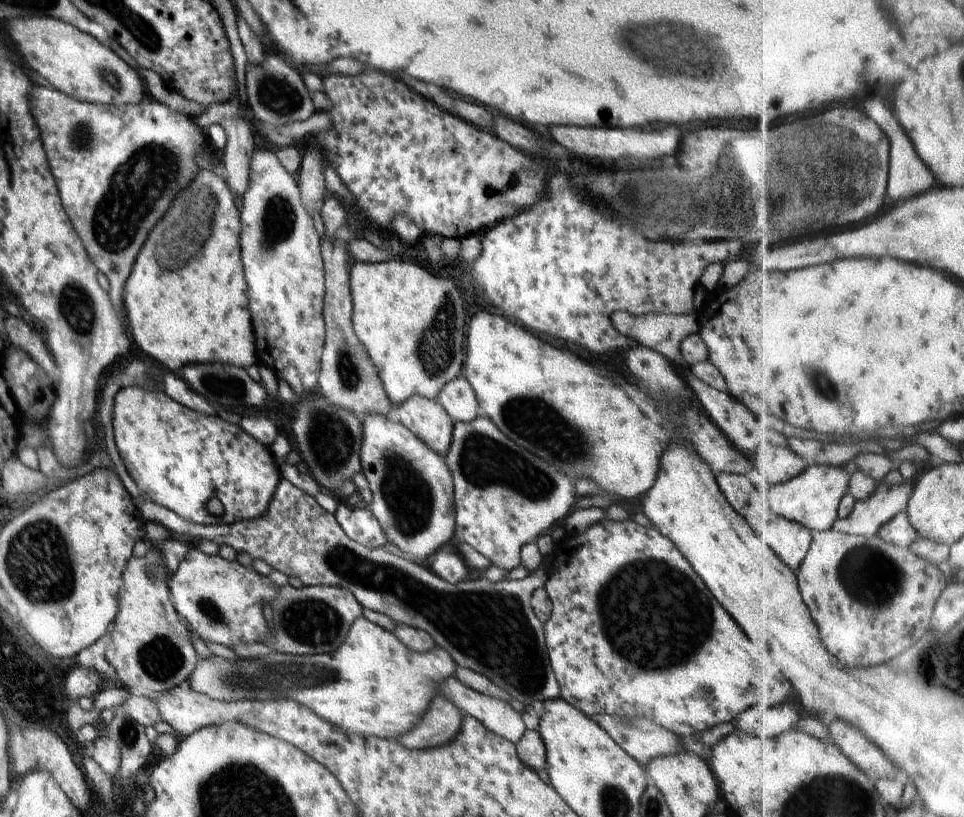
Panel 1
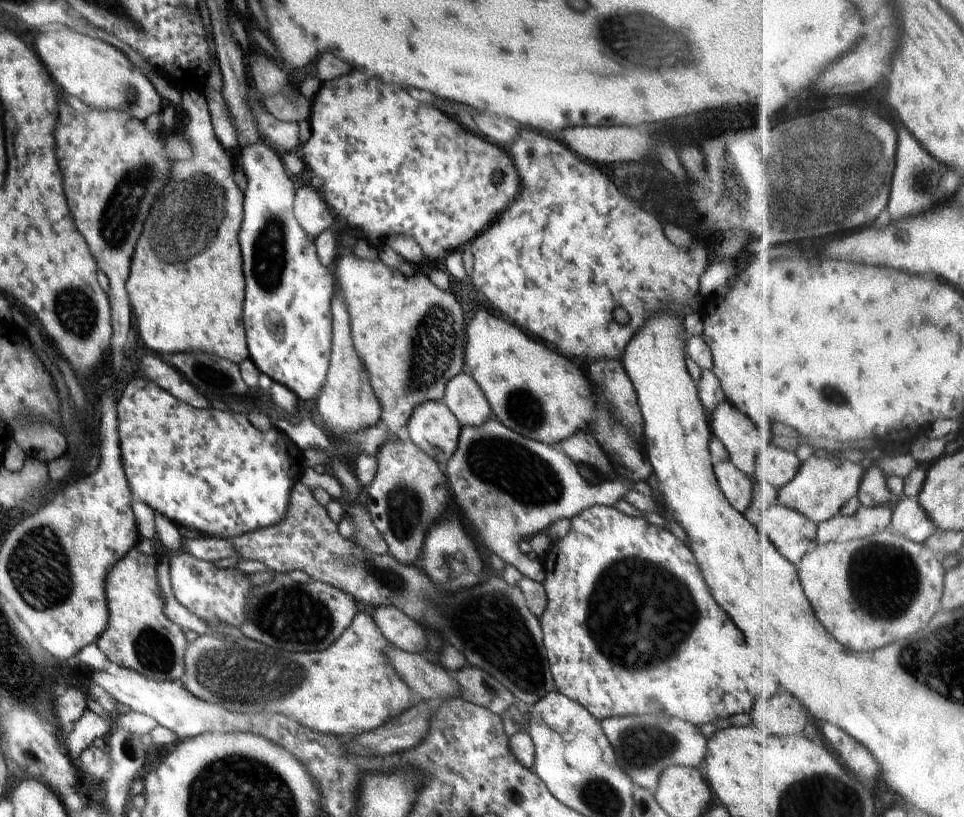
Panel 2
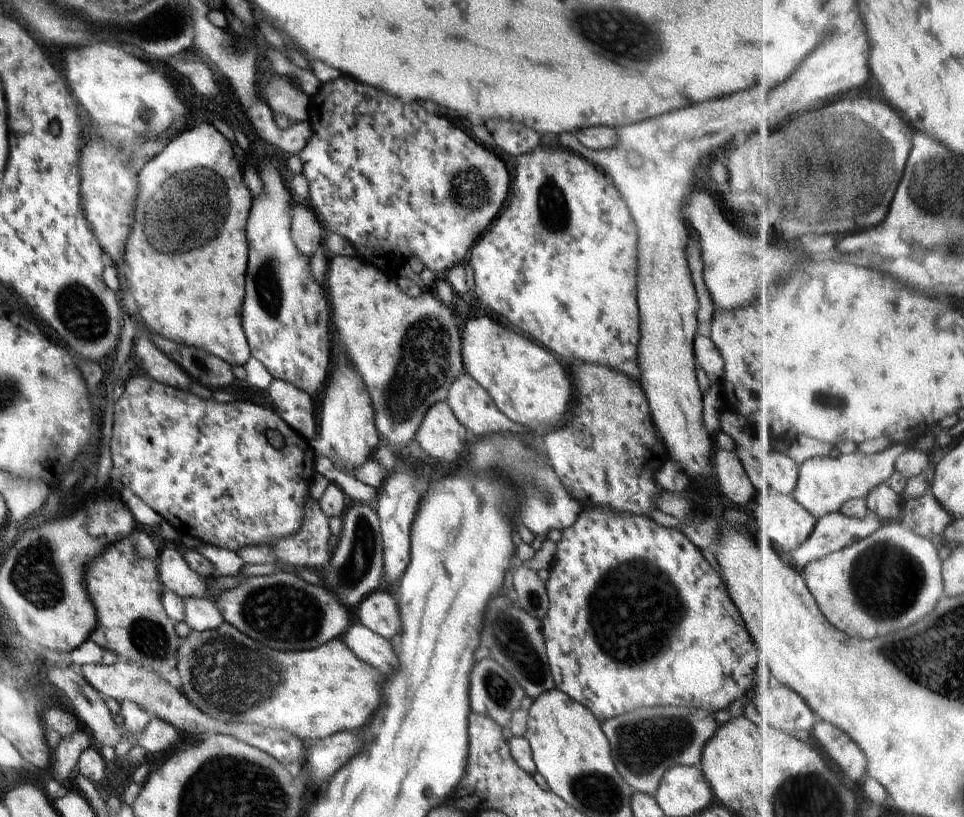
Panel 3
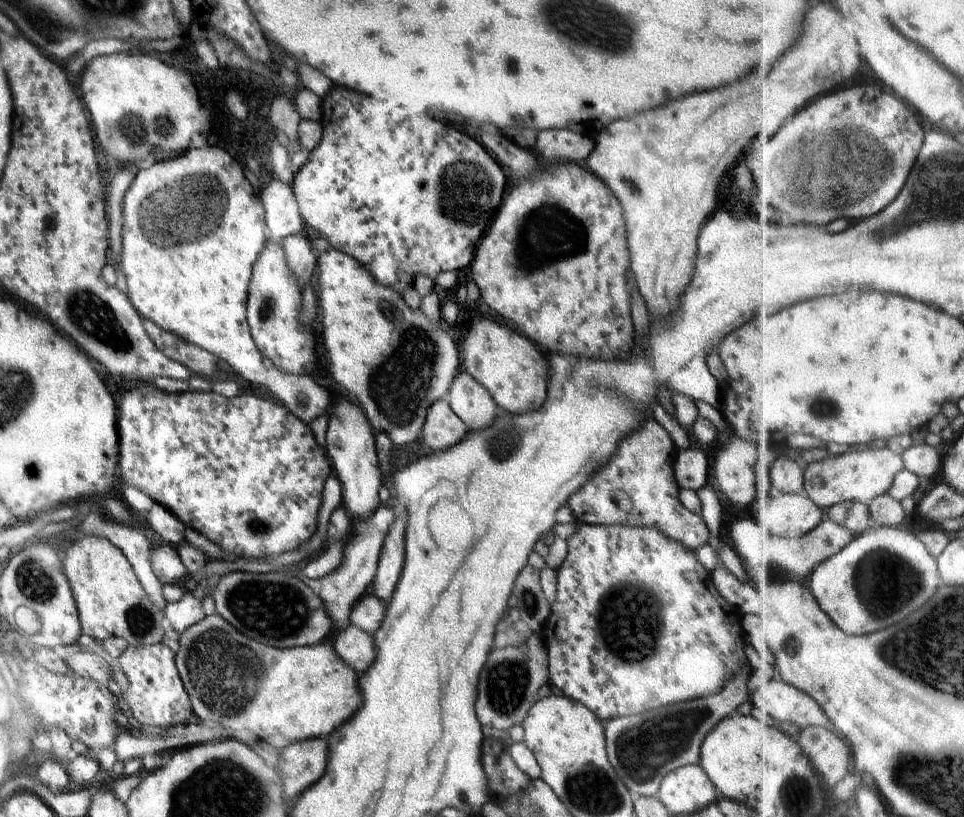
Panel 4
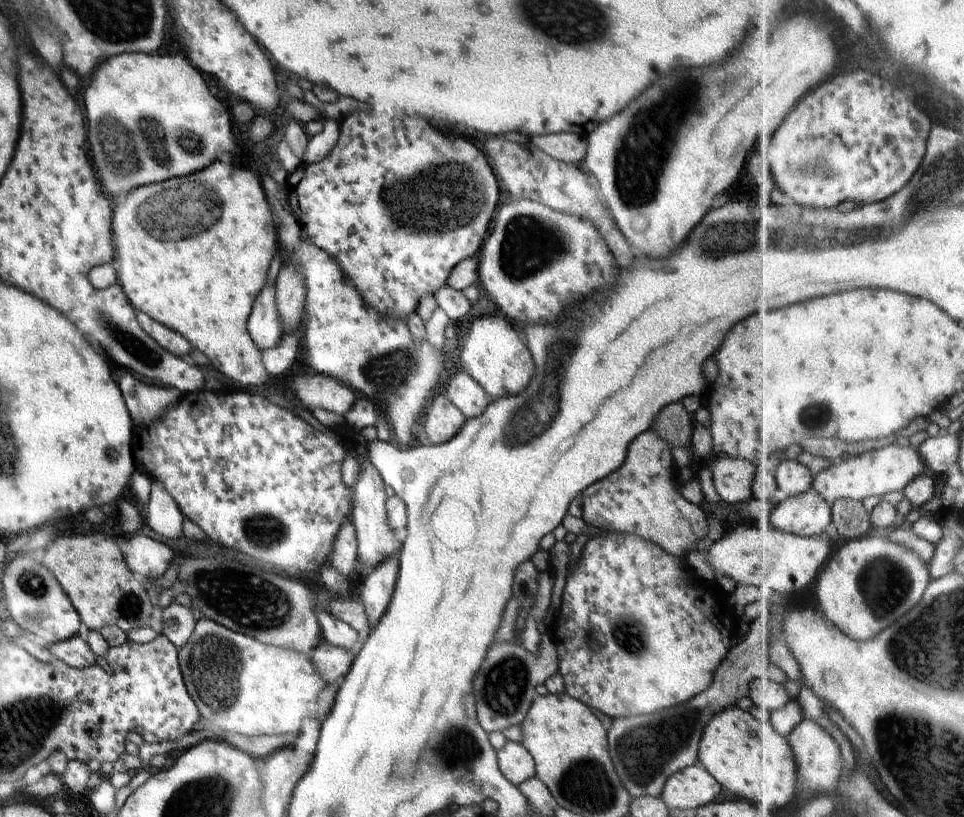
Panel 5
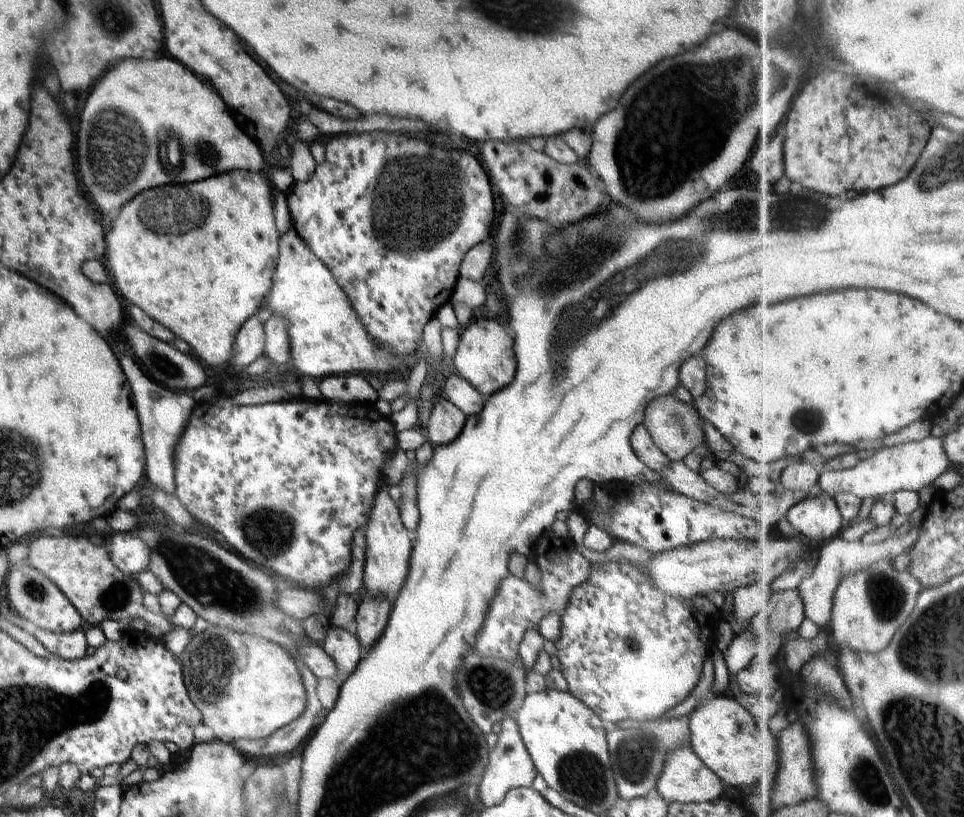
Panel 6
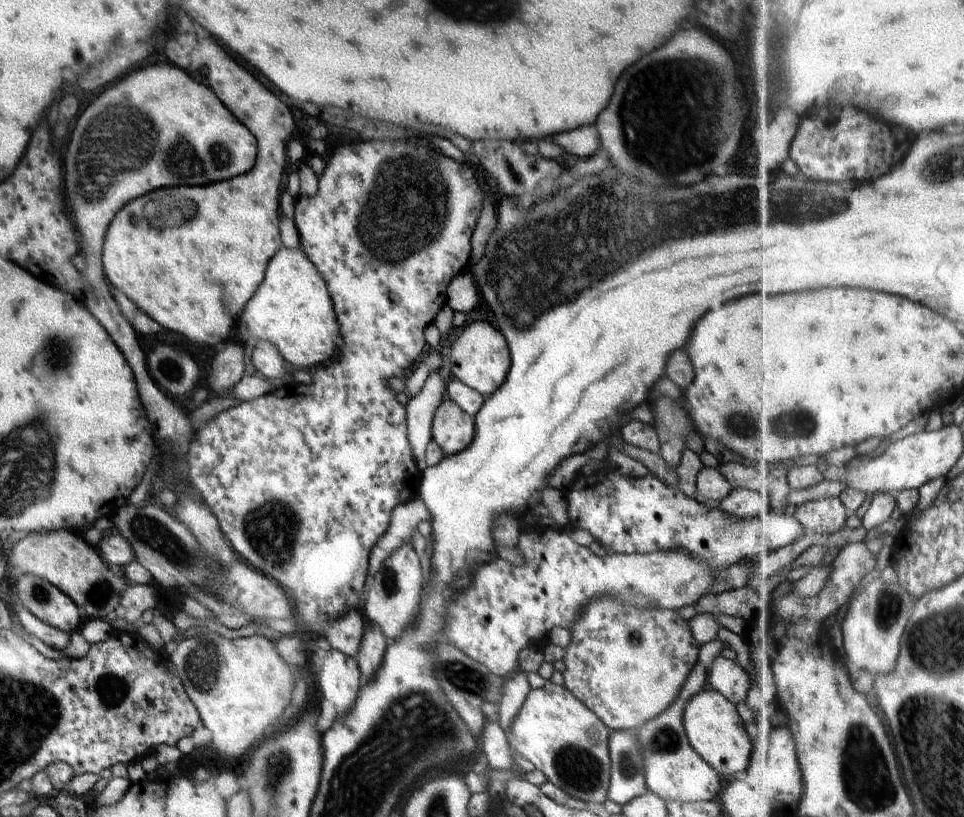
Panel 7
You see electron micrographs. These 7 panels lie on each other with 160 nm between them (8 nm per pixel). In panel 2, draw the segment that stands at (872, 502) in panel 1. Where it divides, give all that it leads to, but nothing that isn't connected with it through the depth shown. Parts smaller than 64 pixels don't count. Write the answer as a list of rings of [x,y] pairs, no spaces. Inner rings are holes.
[[[894,505],[863,508],[856,516],[846,516],[840,512],[834,518],[819,525],[818,546],[828,542],[854,542],[863,537],[871,537],[893,526]]]

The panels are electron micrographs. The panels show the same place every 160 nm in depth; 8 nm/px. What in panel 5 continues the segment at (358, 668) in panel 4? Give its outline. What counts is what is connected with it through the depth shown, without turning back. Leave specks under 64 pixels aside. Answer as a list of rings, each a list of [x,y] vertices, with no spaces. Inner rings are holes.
[[[330,643],[318,645],[309,654],[329,686],[334,685],[336,689],[342,684],[355,659],[355,655],[347,648],[337,647]]]

